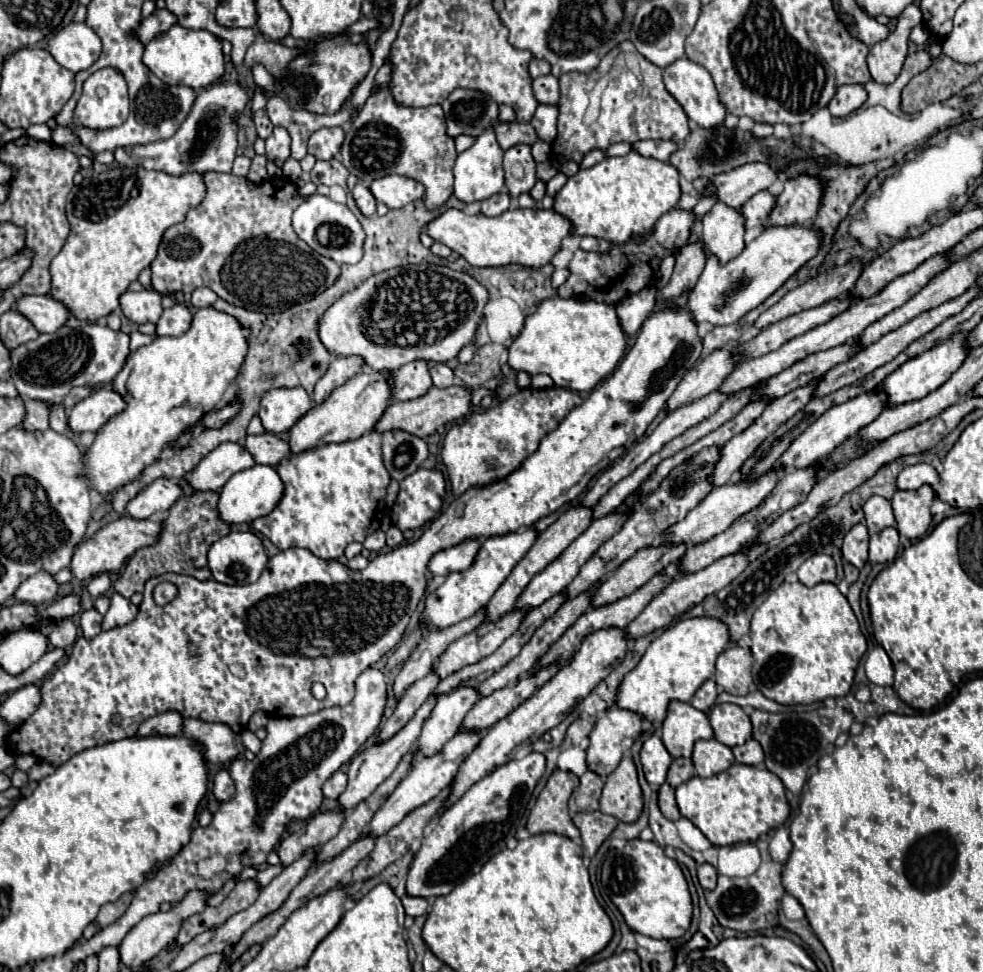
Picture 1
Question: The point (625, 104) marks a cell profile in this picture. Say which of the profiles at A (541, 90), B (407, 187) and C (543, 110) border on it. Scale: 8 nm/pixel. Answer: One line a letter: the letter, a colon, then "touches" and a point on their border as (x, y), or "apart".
A: touches (559, 91)
B: apart
C: touches (557, 124)

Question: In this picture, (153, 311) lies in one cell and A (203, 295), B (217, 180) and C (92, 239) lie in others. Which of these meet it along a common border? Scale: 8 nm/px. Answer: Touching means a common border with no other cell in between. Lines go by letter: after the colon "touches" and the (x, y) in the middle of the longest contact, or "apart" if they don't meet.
A: apart
B: touches (157, 291)
C: touches (119, 297)

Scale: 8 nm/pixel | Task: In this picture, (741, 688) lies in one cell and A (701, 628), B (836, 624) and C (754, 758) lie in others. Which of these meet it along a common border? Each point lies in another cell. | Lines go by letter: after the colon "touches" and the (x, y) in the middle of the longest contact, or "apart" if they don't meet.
A: touches (717, 657)
B: touches (751, 666)
C: apart

